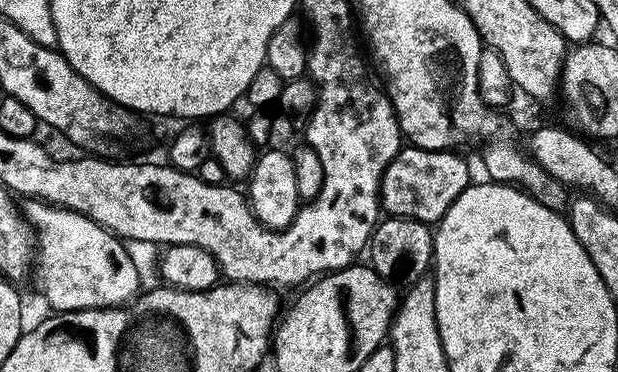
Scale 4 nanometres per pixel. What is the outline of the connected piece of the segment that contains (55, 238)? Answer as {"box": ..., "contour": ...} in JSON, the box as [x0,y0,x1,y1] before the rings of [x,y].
{"box":[20,199,140,313],"contour":[[[26,199],[21,202],[20,212],[26,219],[26,224],[36,234],[36,260],[32,265],[32,278],[34,277],[34,285],[38,288],[38,293],[51,305],[54,313],[75,313],[81,309],[111,309],[114,305],[124,305],[128,301],[134,300],[140,292],[138,286],[138,265],[130,258],[130,253],[125,249],[127,246],[123,244],[114,234],[108,232],[103,225],[98,225],[92,219],[88,219],[83,213],[76,213],[71,209],[62,209],[59,205],[48,205],[45,201],[37,199]]]}

